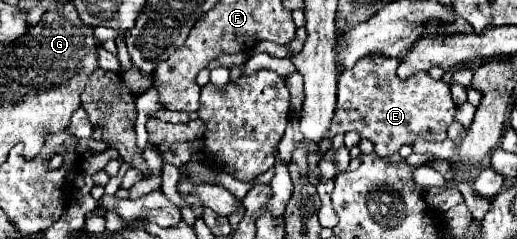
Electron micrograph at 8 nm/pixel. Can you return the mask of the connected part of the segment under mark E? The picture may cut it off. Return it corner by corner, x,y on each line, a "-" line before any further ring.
365,56
355,68
349,68
349,72
339,76
337,108
327,136
353,130
361,138
371,140
379,156
399,152
403,144
413,144
419,134
433,136
433,140
447,138
447,128
455,120
457,110
449,84
433,80
427,72
401,80
395,74
400,62
400,57

